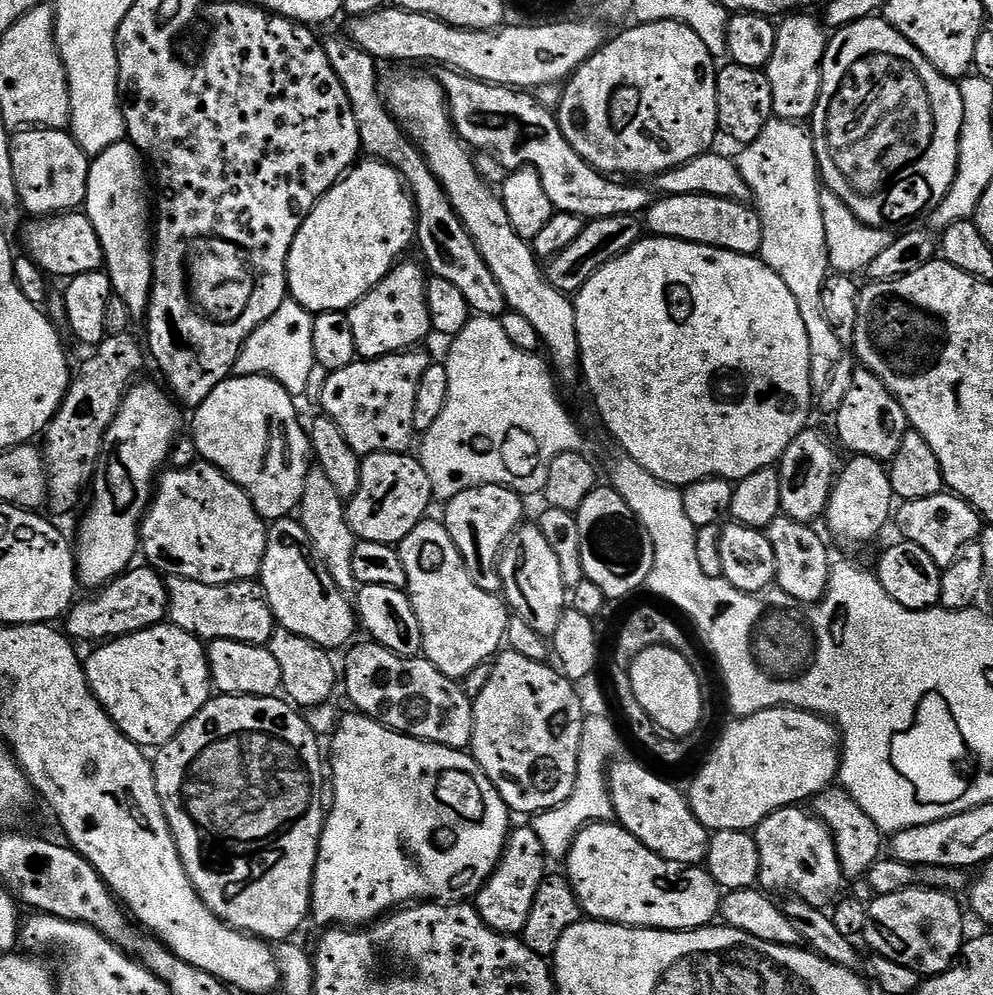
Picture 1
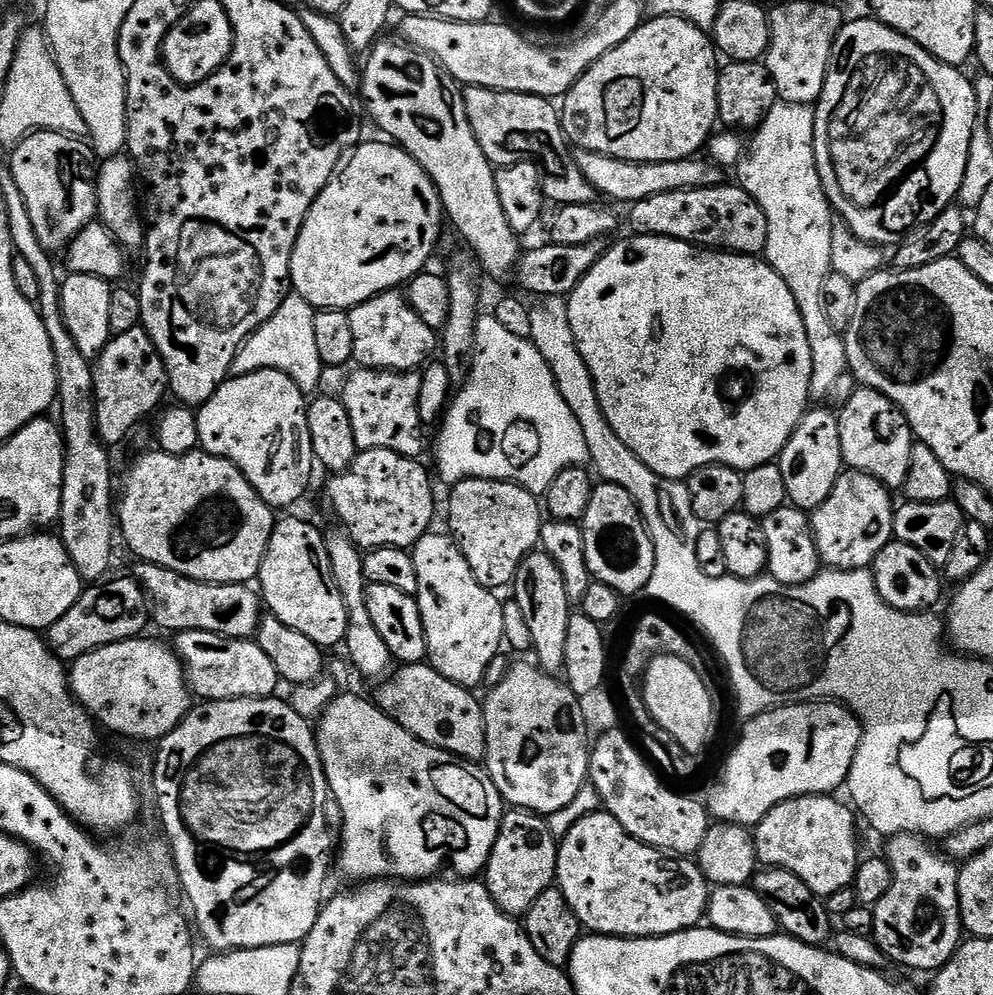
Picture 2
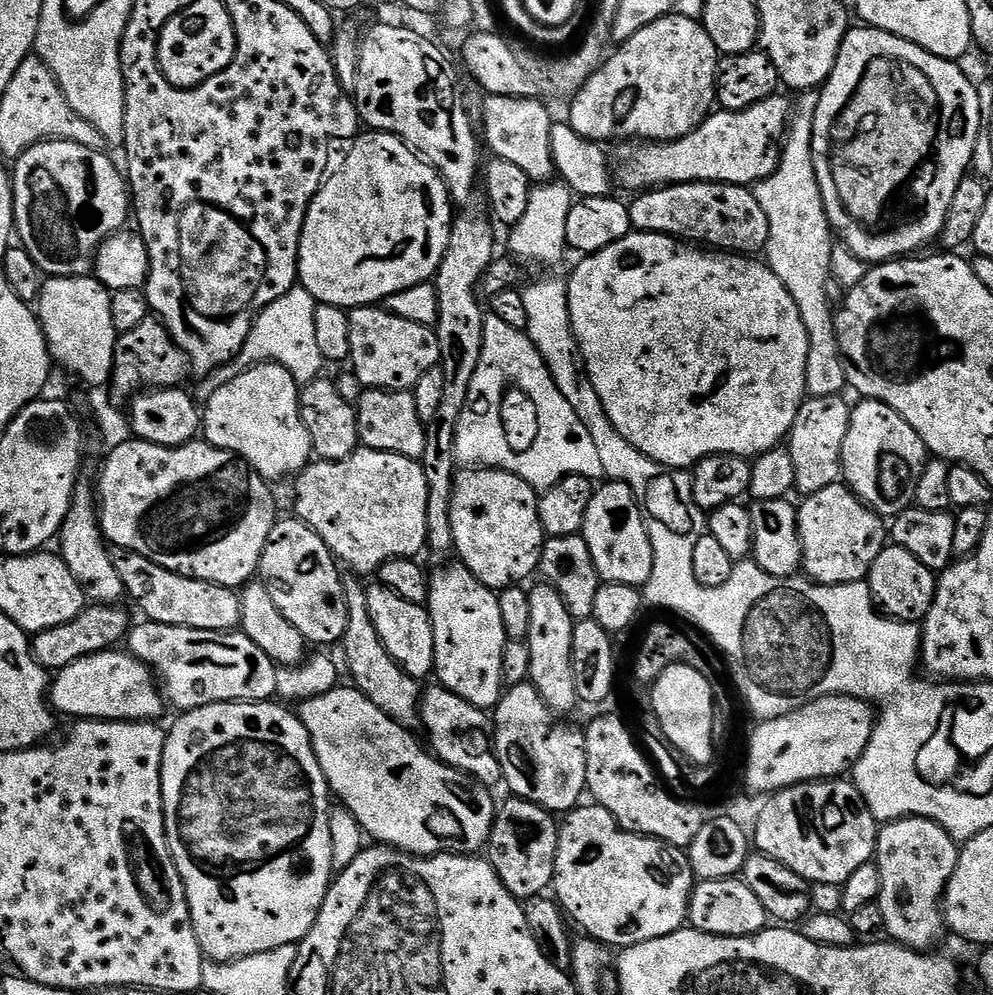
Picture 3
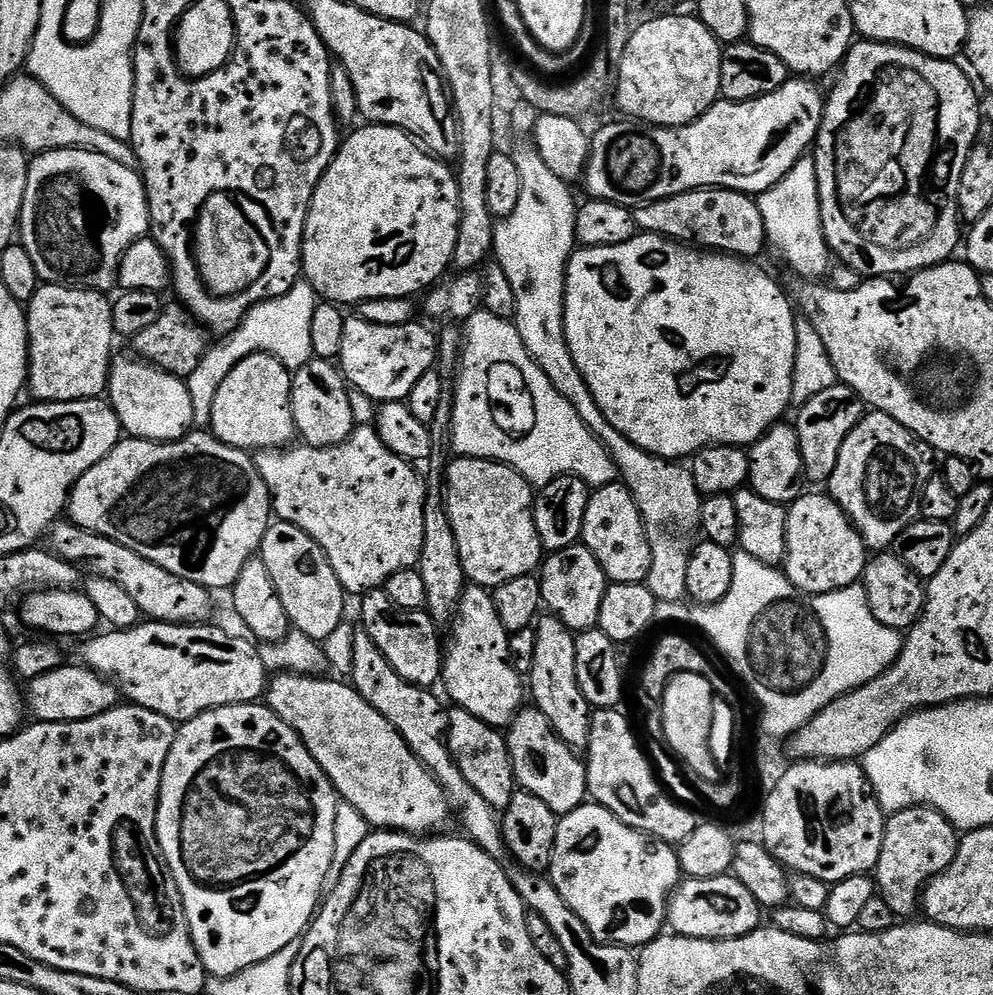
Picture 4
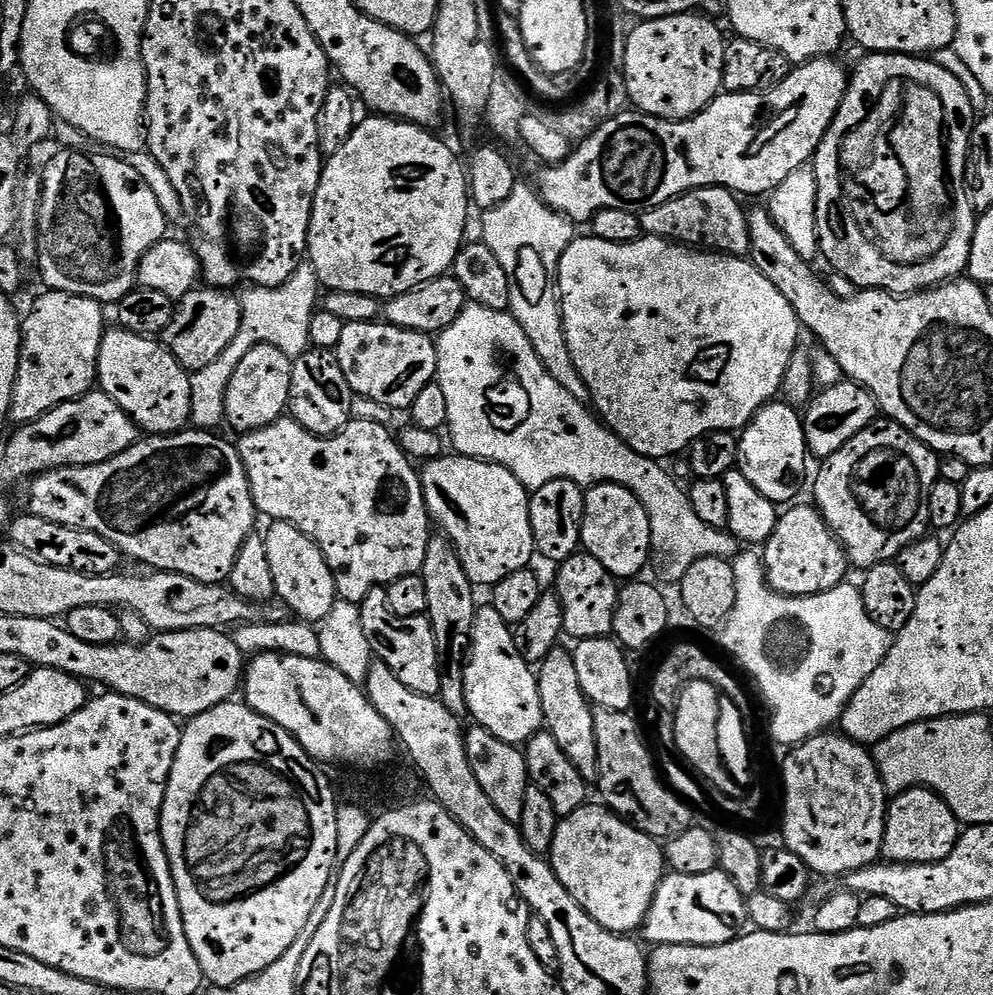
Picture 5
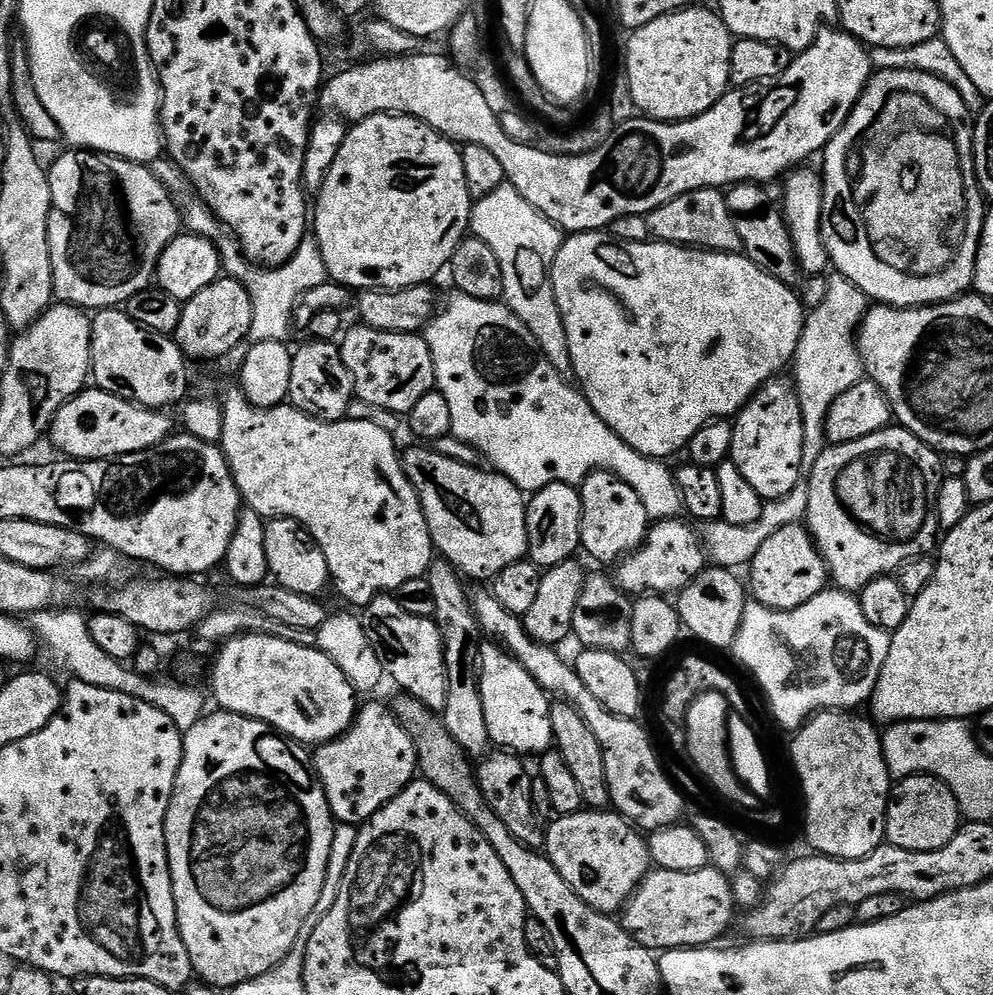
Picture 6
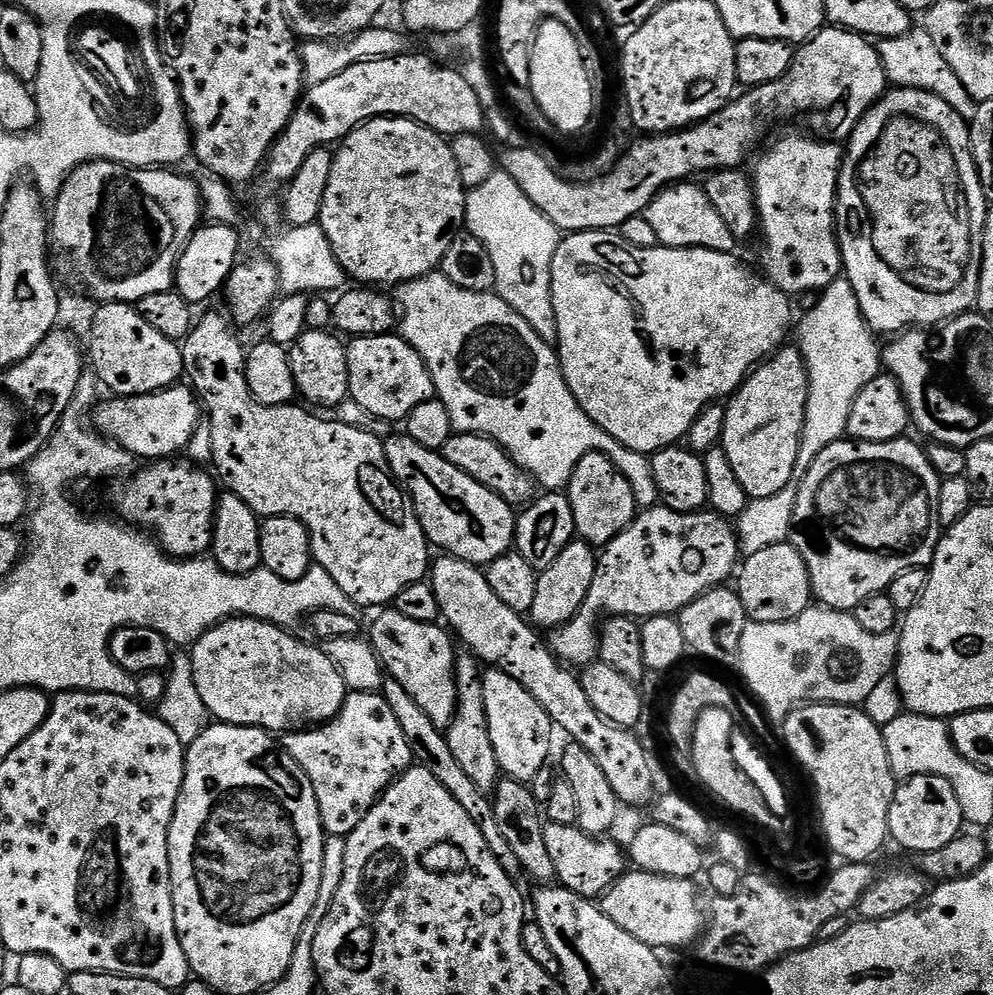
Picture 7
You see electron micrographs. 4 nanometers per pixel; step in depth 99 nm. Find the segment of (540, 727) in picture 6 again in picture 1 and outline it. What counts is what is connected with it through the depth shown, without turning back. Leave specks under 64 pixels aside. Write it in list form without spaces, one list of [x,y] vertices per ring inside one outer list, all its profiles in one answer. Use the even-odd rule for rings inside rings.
[[[425,518],[418,526],[414,526],[414,530],[410,530],[410,534],[400,541],[398,551],[402,566],[406,566],[406,591],[414,606],[414,614],[418,614],[418,626],[422,626],[423,659],[429,660],[450,679],[460,682],[466,674],[470,674],[470,670],[474,670],[474,666],[489,663],[501,651],[508,635],[510,609],[497,593],[474,586],[474,578],[470,578],[462,562],[462,554],[458,546],[454,546],[454,538],[450,538],[444,523],[432,519]]]

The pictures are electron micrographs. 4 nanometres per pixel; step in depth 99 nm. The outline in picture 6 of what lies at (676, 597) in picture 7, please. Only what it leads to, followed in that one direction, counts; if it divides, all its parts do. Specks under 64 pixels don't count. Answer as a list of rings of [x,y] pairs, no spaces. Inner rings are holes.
[[[683,519],[657,520],[649,527],[648,536],[643,544],[634,552],[629,552],[623,560],[619,561],[614,572],[614,581],[621,592],[632,598],[639,598],[649,594],[667,597],[669,594],[678,594],[687,584],[694,582],[698,574],[706,567],[706,553],[704,545],[698,535],[697,529],[691,523],[683,524]]]

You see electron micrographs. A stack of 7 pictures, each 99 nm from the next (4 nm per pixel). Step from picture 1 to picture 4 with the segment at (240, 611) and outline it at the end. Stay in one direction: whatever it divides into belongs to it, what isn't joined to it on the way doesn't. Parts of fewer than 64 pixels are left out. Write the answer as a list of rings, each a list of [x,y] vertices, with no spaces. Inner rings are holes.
[[[71,522],[53,524],[50,529],[51,536],[50,548],[55,555],[61,556],[62,559],[70,561],[81,569],[89,568],[87,571],[93,576],[102,576],[110,578],[110,582],[118,582],[118,586],[122,586],[122,590],[126,590],[126,594],[130,594],[130,598],[134,598],[134,602],[138,602],[138,610],[149,621],[161,624],[195,624],[197,626],[211,621],[208,619],[212,616],[213,593],[209,589],[198,586],[198,582],[178,578],[178,574],[170,574],[170,570],[162,570],[162,566],[150,562],[150,558],[142,558],[142,554],[134,554],[134,550],[130,550],[130,546],[122,546],[110,538],[99,536],[97,532],[88,532],[85,528],[80,528]]]

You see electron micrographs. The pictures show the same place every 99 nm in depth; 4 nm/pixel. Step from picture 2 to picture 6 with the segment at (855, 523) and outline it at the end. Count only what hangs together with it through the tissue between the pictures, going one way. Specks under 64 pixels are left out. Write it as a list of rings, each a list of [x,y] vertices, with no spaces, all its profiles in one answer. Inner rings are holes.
[[[803,523],[791,524],[775,534],[770,534],[758,554],[754,554],[752,563],[747,565],[746,584],[753,601],[770,610],[789,612],[798,606],[806,606],[810,598],[829,587],[828,567],[822,554],[816,548],[816,542]]]

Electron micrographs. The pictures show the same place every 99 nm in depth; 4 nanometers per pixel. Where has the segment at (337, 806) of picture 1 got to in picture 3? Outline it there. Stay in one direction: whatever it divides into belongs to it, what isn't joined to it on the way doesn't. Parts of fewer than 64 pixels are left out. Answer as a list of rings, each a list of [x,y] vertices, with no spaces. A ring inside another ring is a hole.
[[[337,686],[334,690],[330,690],[326,694],[322,694],[318,698],[310,698],[303,701],[299,705],[298,715],[300,720],[306,726],[306,730],[312,739],[314,746],[314,754],[318,758],[318,762],[324,771],[324,777],[328,779],[328,786],[333,797],[336,796],[341,805],[350,810],[350,814],[354,814],[354,818],[359,822],[361,828],[369,837],[372,836],[377,845],[395,848],[397,852],[406,852],[410,856],[438,856],[441,852],[450,852],[453,854],[476,854],[481,851],[488,843],[488,835],[492,833],[492,822],[496,819],[498,811],[497,801],[492,801],[492,796],[487,787],[480,786],[475,790],[476,796],[463,784],[461,773],[451,768],[448,764],[443,764],[441,760],[437,760],[431,751],[426,750],[423,743],[420,744],[415,740],[413,733],[409,729],[404,728],[397,720],[392,720],[378,706],[374,706],[374,702],[370,702],[370,698],[363,696],[355,686]]]

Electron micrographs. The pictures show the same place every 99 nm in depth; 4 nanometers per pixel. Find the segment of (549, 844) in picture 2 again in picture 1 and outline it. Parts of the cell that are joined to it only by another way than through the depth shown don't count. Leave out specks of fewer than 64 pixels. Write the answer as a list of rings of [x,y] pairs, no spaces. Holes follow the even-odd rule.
[[[531,826],[513,827],[504,844],[504,852],[500,855],[498,866],[474,897],[474,907],[490,926],[490,930],[501,932],[503,936],[519,937],[526,926],[526,918],[530,918],[530,906],[534,906],[534,894],[538,894],[538,886],[542,886],[550,861],[542,850],[542,841],[534,834]]]

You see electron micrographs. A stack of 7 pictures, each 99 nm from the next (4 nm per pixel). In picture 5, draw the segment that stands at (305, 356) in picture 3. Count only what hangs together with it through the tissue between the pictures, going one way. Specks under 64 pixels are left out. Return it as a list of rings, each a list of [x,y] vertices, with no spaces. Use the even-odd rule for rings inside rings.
[[[301,262],[298,270],[277,288],[249,287],[245,296],[239,297],[240,309],[242,310],[242,322],[234,342],[222,350],[222,358],[218,362],[210,362],[210,366],[202,366],[202,370],[191,373],[190,382],[190,410],[192,411],[191,423],[200,430],[216,430],[219,424],[226,420],[226,390],[230,386],[230,378],[234,378],[234,370],[238,370],[238,362],[254,350],[254,346],[269,344],[282,354],[295,357],[296,332],[307,333],[310,314],[317,311],[318,296],[316,300],[316,288],[318,281],[316,272],[311,264]]]

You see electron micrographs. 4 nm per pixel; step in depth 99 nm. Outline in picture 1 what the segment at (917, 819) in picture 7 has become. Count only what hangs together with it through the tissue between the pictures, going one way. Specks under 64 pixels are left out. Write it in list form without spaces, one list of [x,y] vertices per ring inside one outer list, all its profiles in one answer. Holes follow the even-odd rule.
[[[923,886],[907,888],[889,896],[876,896],[868,904],[868,921],[863,939],[868,940],[871,951],[877,956],[890,958],[890,962],[898,962],[898,966],[910,966],[910,970],[919,972],[924,978],[938,976],[957,963],[960,950],[966,943],[964,916],[960,913],[960,904],[956,900],[959,899],[951,892]]]

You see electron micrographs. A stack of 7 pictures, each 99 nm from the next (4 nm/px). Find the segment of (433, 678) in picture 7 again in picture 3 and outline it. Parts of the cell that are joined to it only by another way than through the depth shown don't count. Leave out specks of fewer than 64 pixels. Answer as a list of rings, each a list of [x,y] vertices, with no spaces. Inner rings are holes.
[[[373,583],[373,588],[367,589],[366,606],[370,610],[370,622],[374,622],[374,630],[378,630],[378,638],[382,638],[382,646],[400,664],[406,674],[410,674],[418,682],[423,676],[433,675],[436,663],[434,662],[434,630],[428,617],[425,605],[406,602],[394,590],[385,588],[383,584]]]

